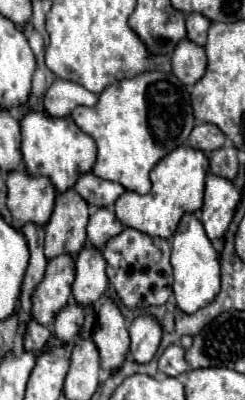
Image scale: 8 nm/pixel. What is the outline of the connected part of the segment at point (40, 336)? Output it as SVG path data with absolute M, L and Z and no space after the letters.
M31 320L27 326L27 334L25 334L25 350L27 352L35 352L41 354L41 350L45 348L45 344L51 338L51 328L41 326L37 320Z

